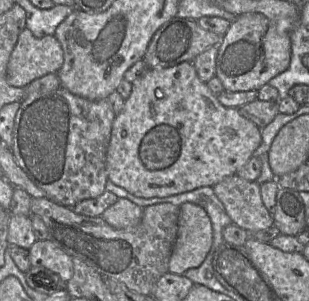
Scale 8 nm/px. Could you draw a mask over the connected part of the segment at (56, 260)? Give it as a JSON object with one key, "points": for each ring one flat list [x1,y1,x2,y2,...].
{"points":[[37,240,28,252,32,267,42,272,54,272,64,282,68,282,73,276,72,257,50,240]]}

